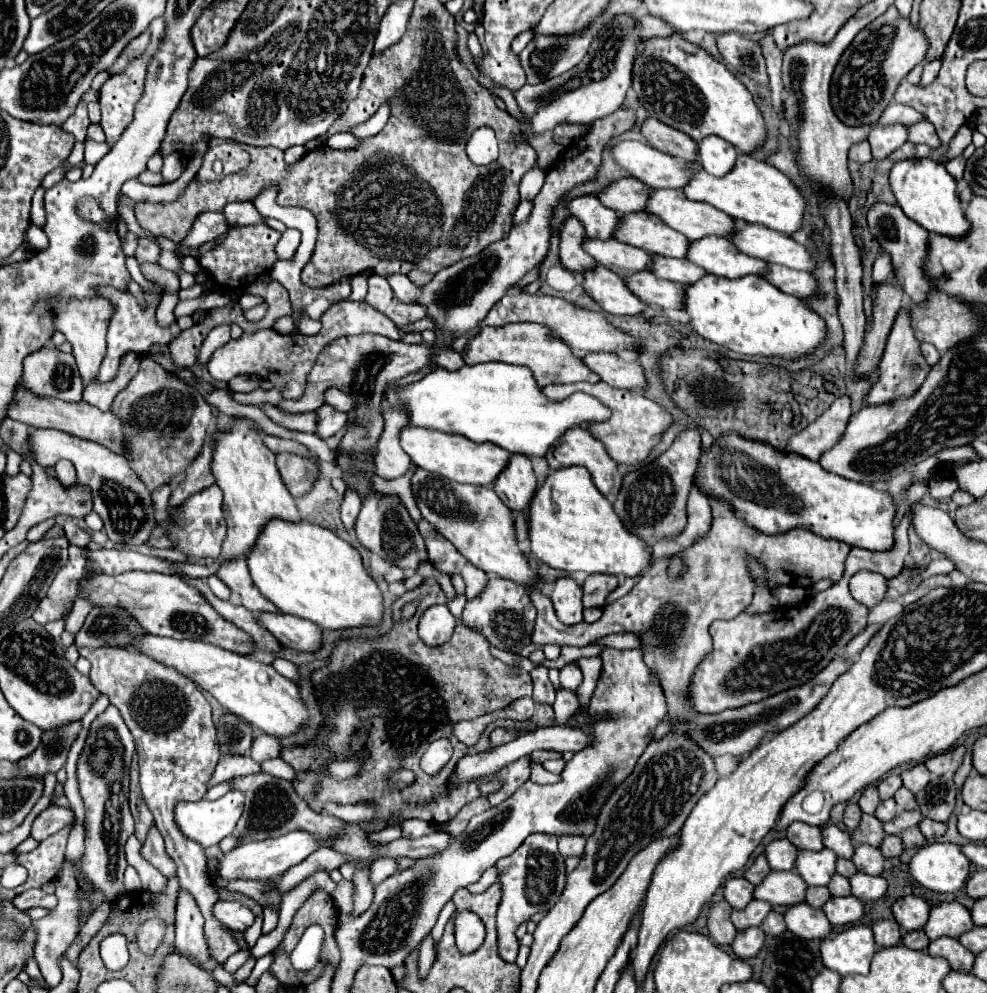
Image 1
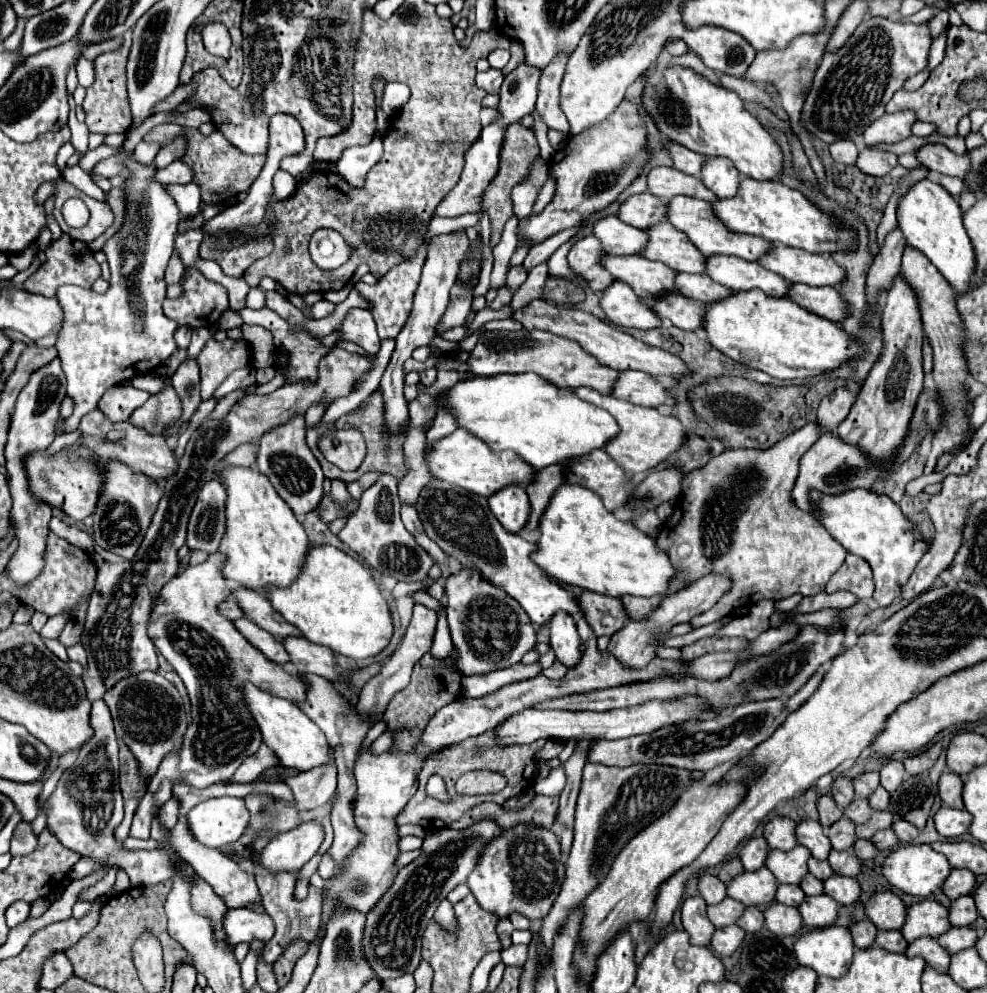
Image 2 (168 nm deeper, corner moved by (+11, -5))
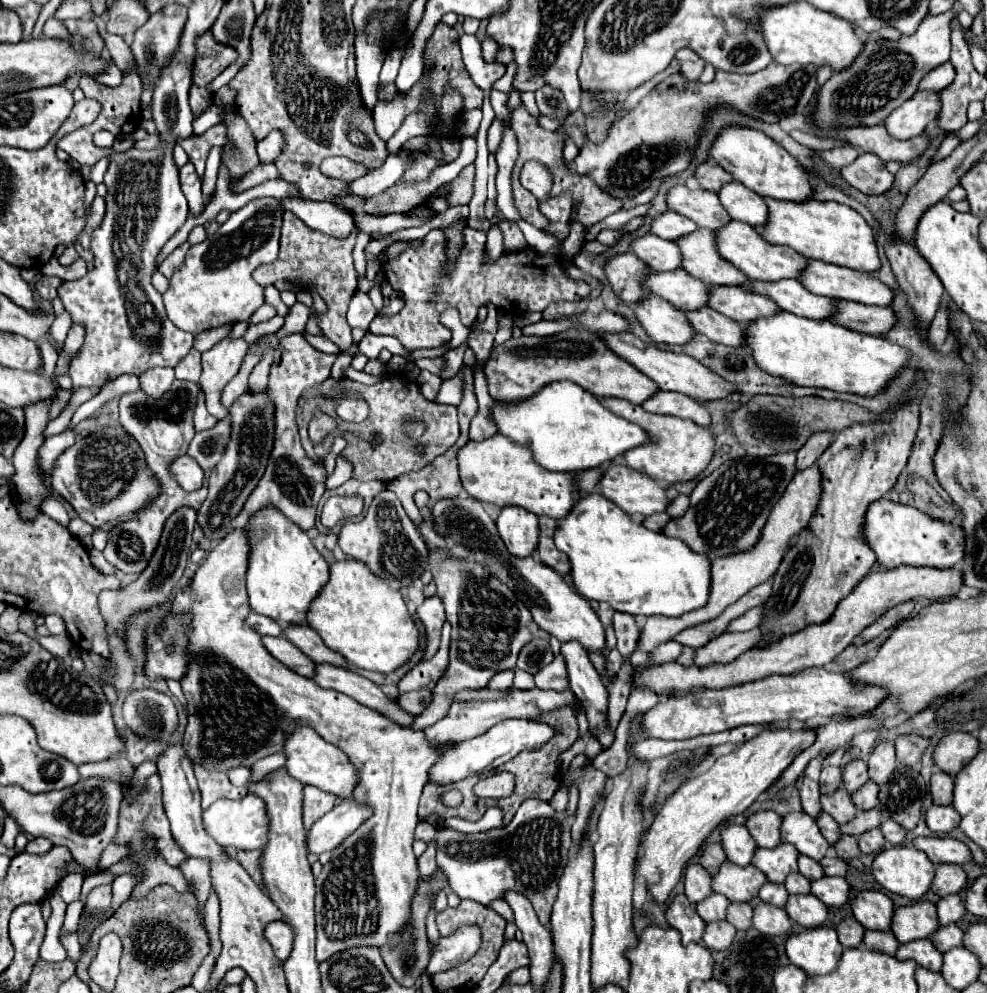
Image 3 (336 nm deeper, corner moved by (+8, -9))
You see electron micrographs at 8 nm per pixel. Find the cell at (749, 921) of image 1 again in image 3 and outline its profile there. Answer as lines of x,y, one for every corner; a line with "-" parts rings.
710,893
704,901
696,903
696,911
698,911
698,915
700,915
706,923
710,923
710,921
720,921
720,919
726,917
726,907
728,907
728,903
730,903
730,901
728,901
724,895
720,895
720,893

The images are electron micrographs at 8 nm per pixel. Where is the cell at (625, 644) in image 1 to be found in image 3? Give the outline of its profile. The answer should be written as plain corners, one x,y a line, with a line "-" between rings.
758,627
746,633
724,633
712,639
708,645
700,647
694,657
694,663
700,667
708,667
714,663
730,663
740,653
744,653
750,645
754,645
760,637
762,633

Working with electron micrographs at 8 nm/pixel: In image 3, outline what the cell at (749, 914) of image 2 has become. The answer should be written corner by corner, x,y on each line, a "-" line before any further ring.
730,903
726,921
730,921
736,929
748,929
752,927
752,907
748,903

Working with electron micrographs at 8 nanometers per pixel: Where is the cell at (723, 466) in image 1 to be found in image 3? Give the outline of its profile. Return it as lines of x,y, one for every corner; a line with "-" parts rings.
888,499
874,501
866,513
864,535
884,569
900,565
914,567
954,567
964,559
964,531
958,525
934,519
914,507
892,503

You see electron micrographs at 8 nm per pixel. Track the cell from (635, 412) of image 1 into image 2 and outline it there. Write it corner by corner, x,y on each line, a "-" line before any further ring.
577,387
577,389
573,389
573,393
579,399
585,399
585,401
597,405
597,407
607,409
615,417
617,425
621,427
621,433
617,433
617,437
609,445
605,445
605,451
629,475
641,473
641,471
647,471
647,469
659,465
673,451
677,451
677,447
685,439
685,429
683,429
683,425
673,415
663,415
657,409
651,409
651,407
637,407
633,403
615,399
611,395
601,395
601,393
597,393
597,391
589,389
589,387

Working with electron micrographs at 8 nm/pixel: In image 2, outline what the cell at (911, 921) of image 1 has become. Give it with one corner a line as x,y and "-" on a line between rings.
885,891
875,893
865,903
865,913
877,925
877,929
901,929
907,917
907,907
895,893

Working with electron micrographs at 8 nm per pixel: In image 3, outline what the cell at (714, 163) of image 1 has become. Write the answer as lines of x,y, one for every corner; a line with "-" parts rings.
738,181
724,185
718,197
732,219
744,221
752,227
762,227
768,223
768,207
764,199
750,189
744,189
744,185
740,185

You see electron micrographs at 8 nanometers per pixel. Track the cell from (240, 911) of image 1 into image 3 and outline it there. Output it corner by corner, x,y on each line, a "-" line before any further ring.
274,921
266,927
266,939
274,949
274,955
280,961
286,961
288,953
292,951
292,929
288,929
288,925
282,921

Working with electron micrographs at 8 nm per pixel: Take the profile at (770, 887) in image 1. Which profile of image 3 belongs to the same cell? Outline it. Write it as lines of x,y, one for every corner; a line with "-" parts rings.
724,861
718,867
718,873
712,877
712,889
726,895
730,901
746,903
758,895
758,889
766,883
764,873
754,865
738,867
730,861

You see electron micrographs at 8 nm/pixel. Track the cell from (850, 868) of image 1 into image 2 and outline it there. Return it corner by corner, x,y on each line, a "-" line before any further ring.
809,859
809,873
815,875
817,879
829,879
833,875
833,869
829,867
827,861
817,861
817,859

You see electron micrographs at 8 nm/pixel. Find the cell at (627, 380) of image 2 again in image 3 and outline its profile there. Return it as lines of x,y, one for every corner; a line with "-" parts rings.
658,391
642,407
650,413
684,417
684,419
690,419
690,421
702,425
702,427
710,425
710,413
706,411
706,407
702,403
686,397
686,395
680,395
680,393

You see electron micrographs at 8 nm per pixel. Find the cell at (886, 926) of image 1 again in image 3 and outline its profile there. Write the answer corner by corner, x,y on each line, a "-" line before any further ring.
842,919
836,925
836,933
838,933
838,941
842,947
858,947
862,945
862,937
864,937
864,927
856,921
856,919

